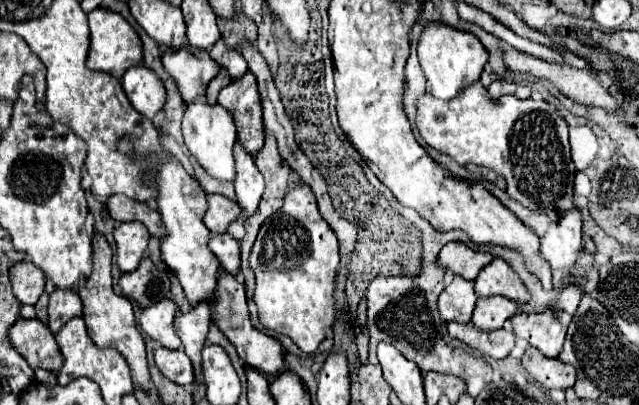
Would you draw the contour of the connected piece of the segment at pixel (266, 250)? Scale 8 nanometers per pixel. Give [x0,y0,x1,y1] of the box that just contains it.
[250,184,340,354]

